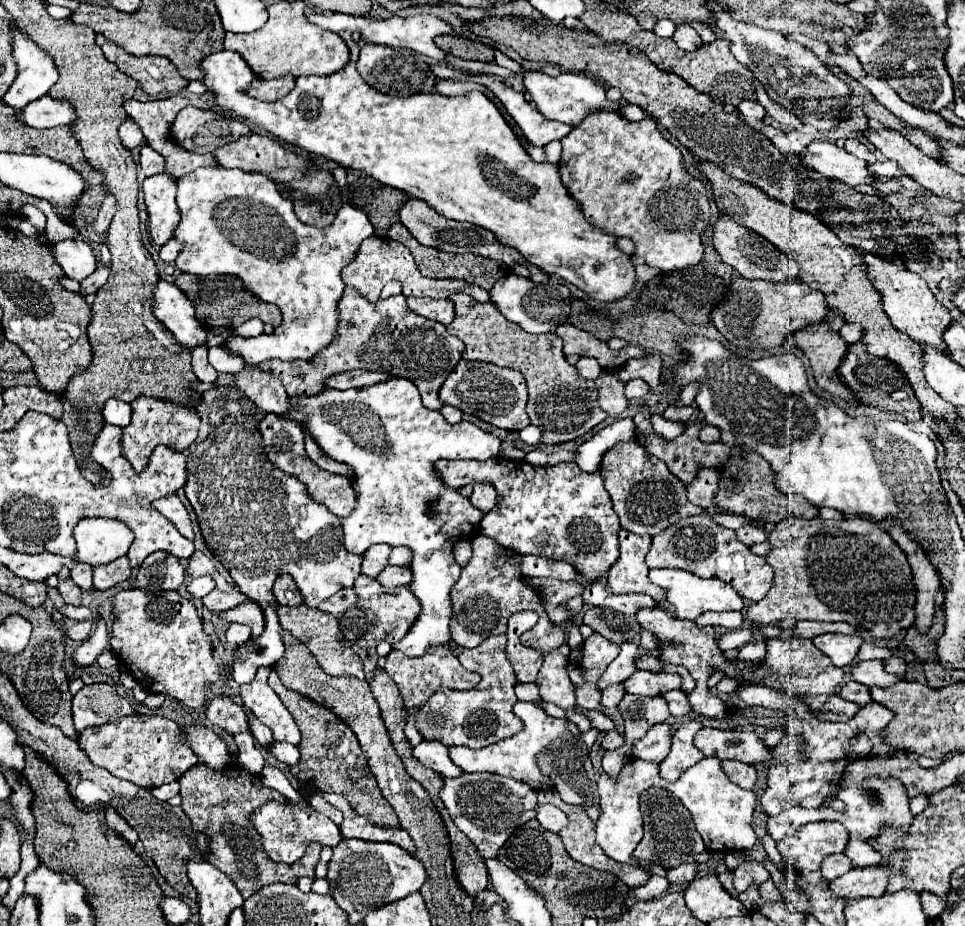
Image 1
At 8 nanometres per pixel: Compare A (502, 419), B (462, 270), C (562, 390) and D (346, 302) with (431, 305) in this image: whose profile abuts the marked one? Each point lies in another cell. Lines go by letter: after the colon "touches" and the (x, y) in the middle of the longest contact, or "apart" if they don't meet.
A: apart
B: apart
C: touches (453, 311)
D: touches (423, 316)

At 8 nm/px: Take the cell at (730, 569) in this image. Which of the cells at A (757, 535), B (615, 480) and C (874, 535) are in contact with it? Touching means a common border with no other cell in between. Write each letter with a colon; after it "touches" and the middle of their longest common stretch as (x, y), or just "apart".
A: touches (739, 540)
B: touches (672, 523)
C: touches (771, 580)

